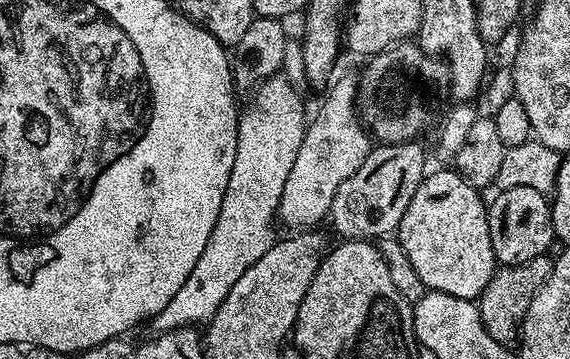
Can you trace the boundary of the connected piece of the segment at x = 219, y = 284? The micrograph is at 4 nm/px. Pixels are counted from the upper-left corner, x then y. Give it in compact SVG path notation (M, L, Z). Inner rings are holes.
M286 76L271 77L255 90L247 109L245 105L240 112L237 155L233 159L233 171L229 171L229 187L225 187L217 223L213 223L209 243L205 243L197 267L193 267L189 279L181 283L181 291L151 318L149 325L155 328L156 334L199 327L210 321L225 295L229 295L233 283L275 244L281 191L285 191L285 179L289 179L289 171L297 160L297 151L301 151L301 139L307 130L303 101L295 89L298 88Z

